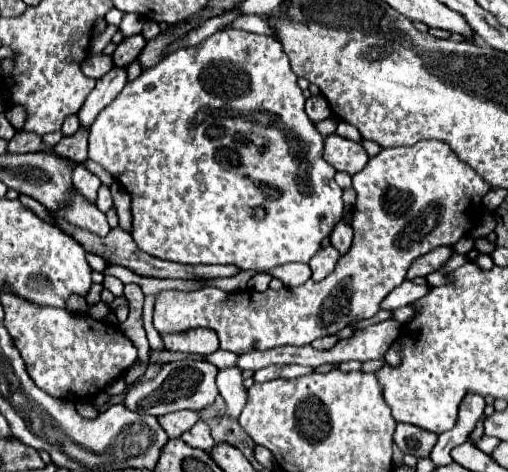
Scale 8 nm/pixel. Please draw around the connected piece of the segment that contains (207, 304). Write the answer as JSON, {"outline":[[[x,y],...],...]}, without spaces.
{"outline":[[[423,140],[423,142],[417,142],[415,146],[395,146],[395,148],[387,148],[387,150],[381,150],[377,154],[377,158],[371,158],[369,164],[357,172],[353,176],[353,190],[357,192],[357,202],[355,202],[355,208],[353,208],[353,244],[349,248],[347,254],[343,254],[335,266],[335,270],[321,282],[305,282],[303,286],[297,286],[297,288],[281,288],[281,290],[271,290],[267,288],[265,292],[257,292],[257,290],[241,290],[241,292],[223,292],[223,290],[217,290],[217,288],[203,288],[203,290],[195,290],[195,292],[161,292],[161,296],[155,300],[155,312],[153,312],[153,326],[157,328],[157,332],[161,334],[173,334],[173,332],[183,332],[183,330],[191,330],[191,328],[211,328],[219,334],[219,342],[221,342],[221,348],[223,350],[229,350],[229,352],[235,352],[235,354],[245,354],[245,352],[251,352],[251,348],[255,350],[269,350],[269,348],[277,348],[277,346],[285,346],[285,344],[291,344],[291,346],[305,346],[305,344],[311,344],[315,338],[321,338],[321,336],[327,336],[327,334],[335,334],[339,332],[341,328],[349,326],[351,322],[357,322],[357,320],[363,320],[363,318],[371,318],[379,312],[379,304],[381,300],[393,290],[397,288],[405,276],[407,276],[407,270],[411,266],[411,262],[415,258],[419,258],[421,254],[427,254],[431,252],[433,248],[437,246],[453,246],[459,238],[463,238],[479,220],[479,212],[477,204],[481,204],[483,196],[489,192],[489,186],[483,182],[483,178],[469,166],[465,164],[463,160],[457,158],[457,154],[449,148],[449,144],[445,142],[437,142],[437,140]]]}

